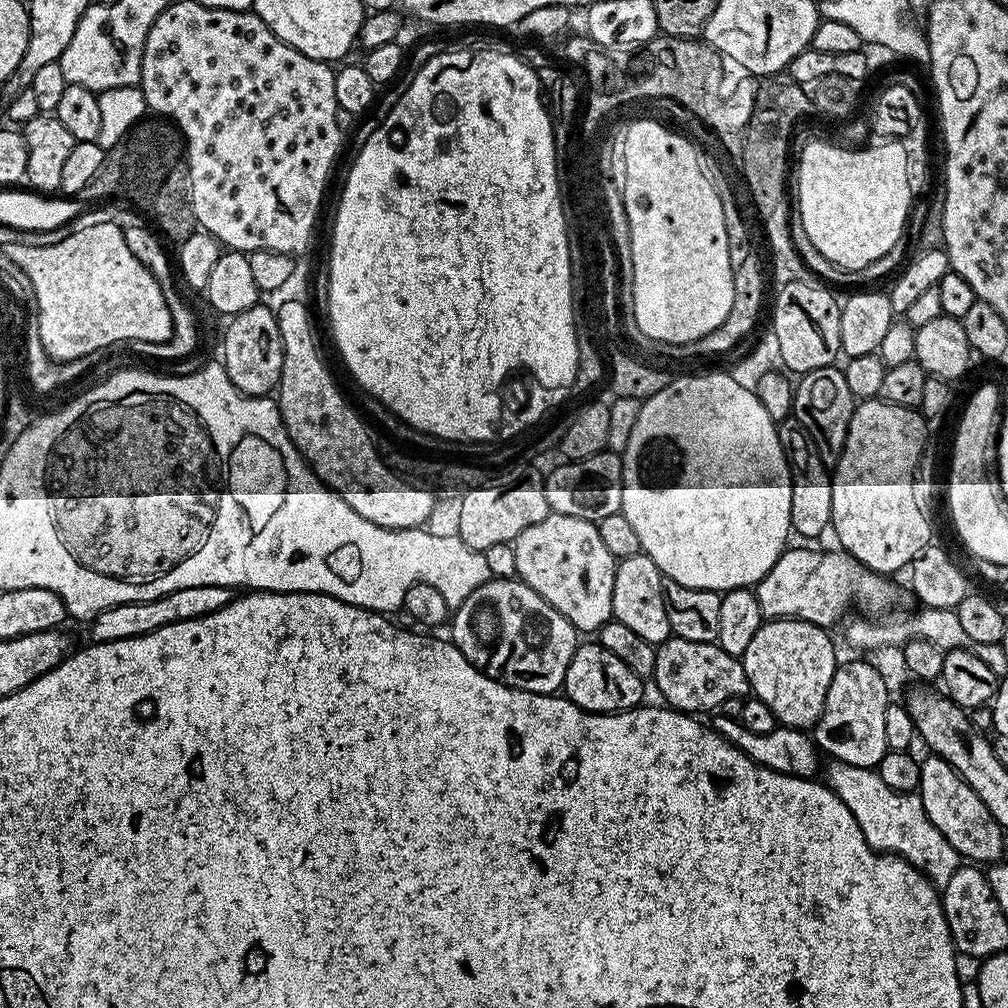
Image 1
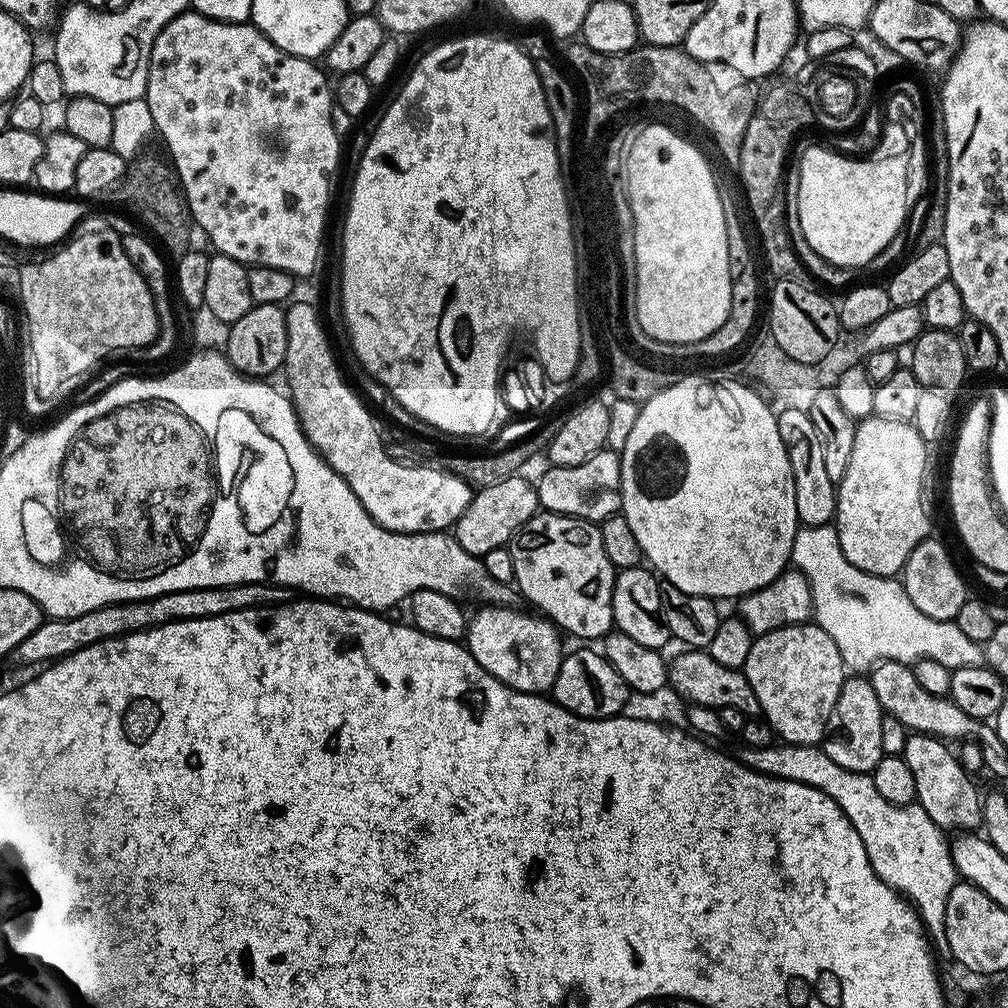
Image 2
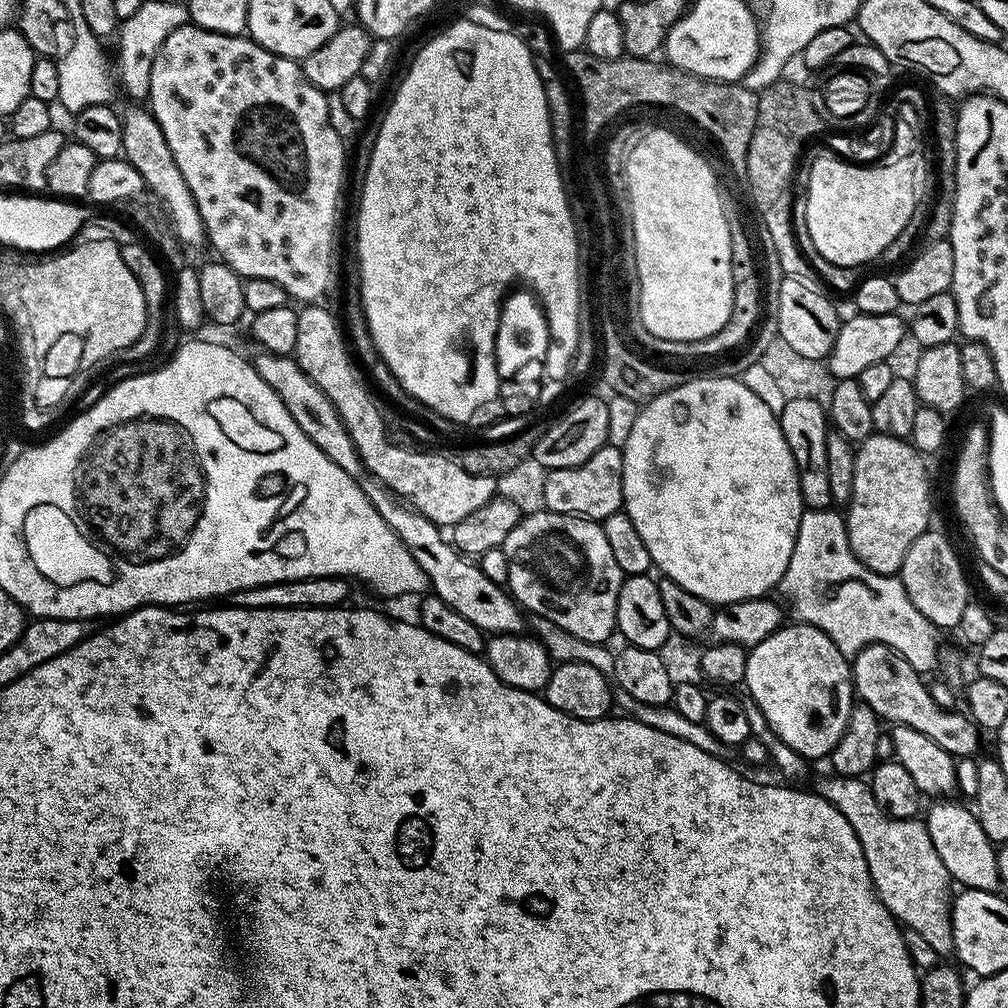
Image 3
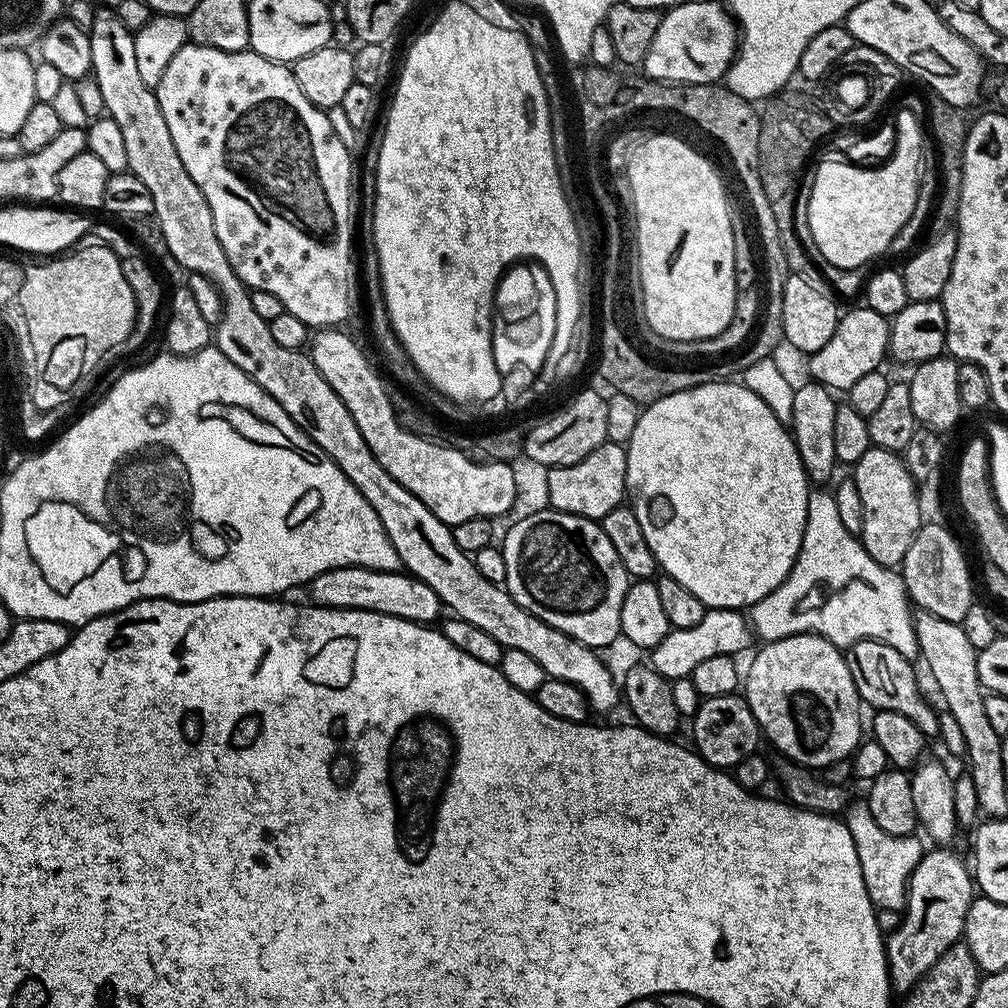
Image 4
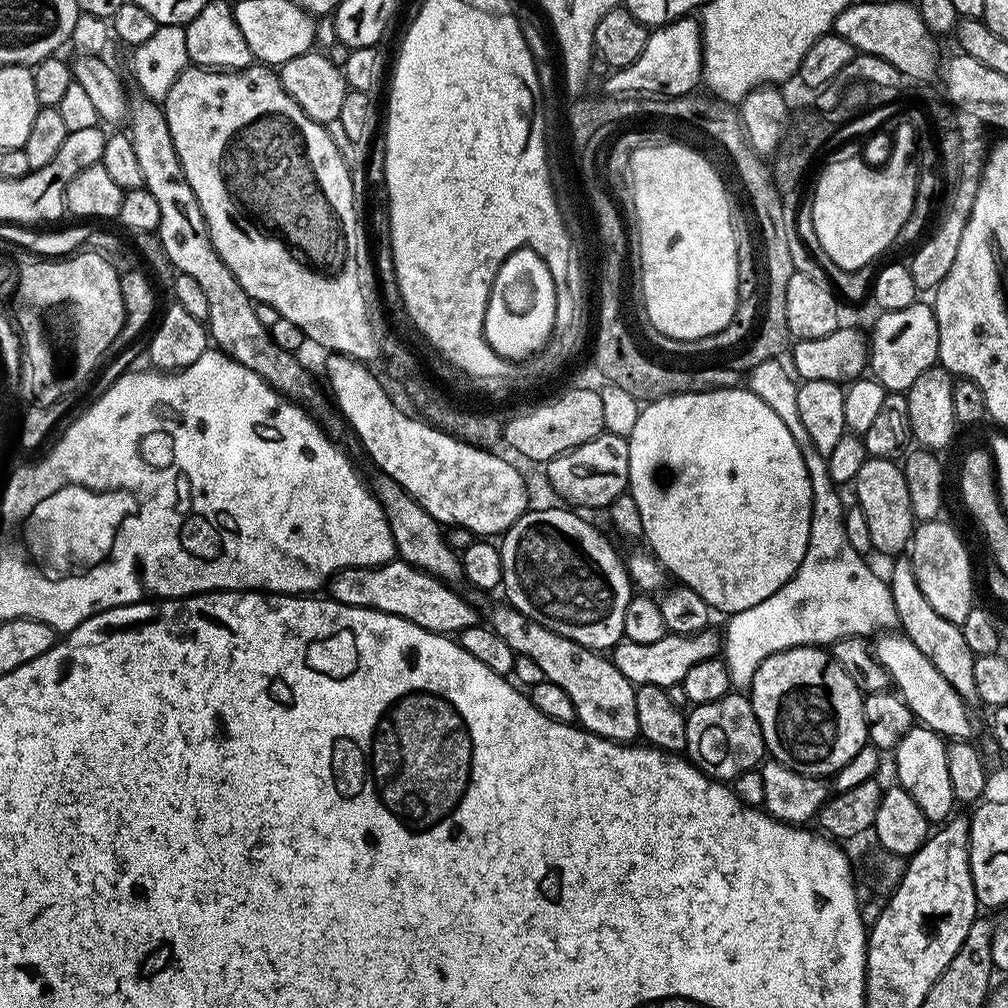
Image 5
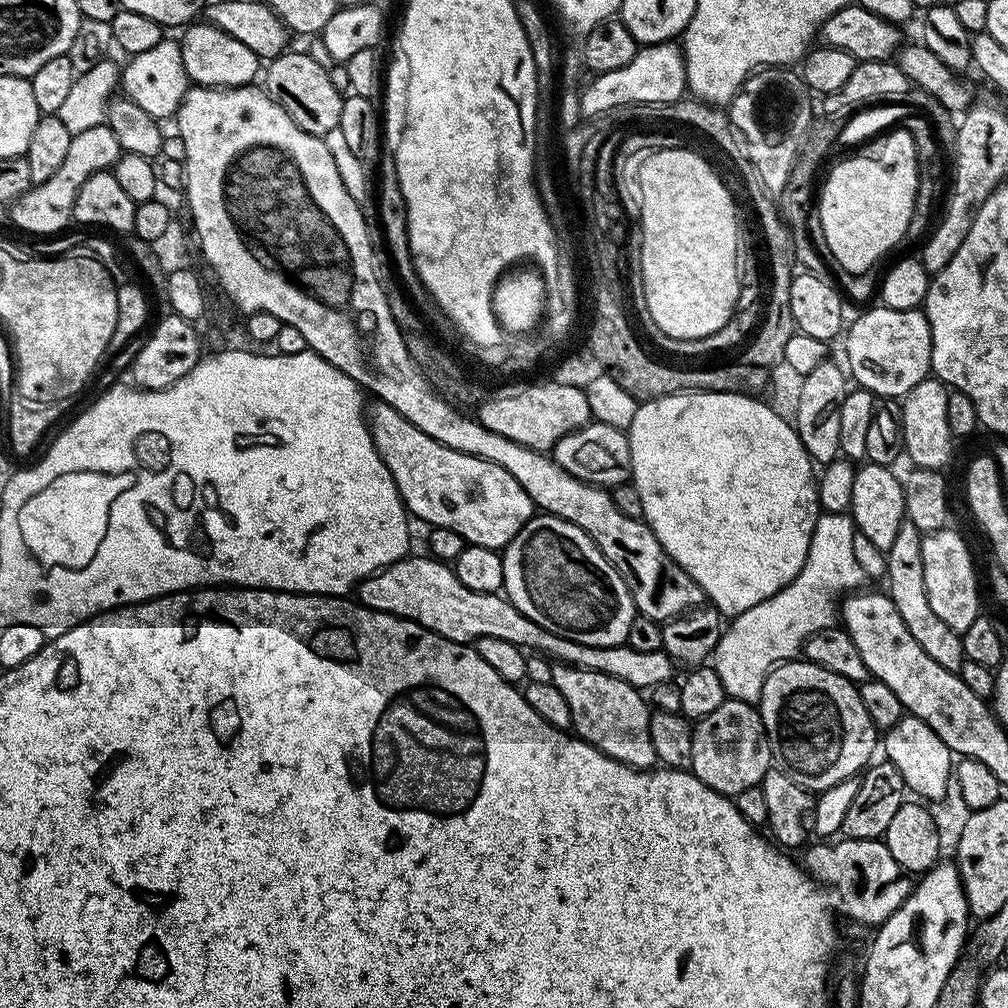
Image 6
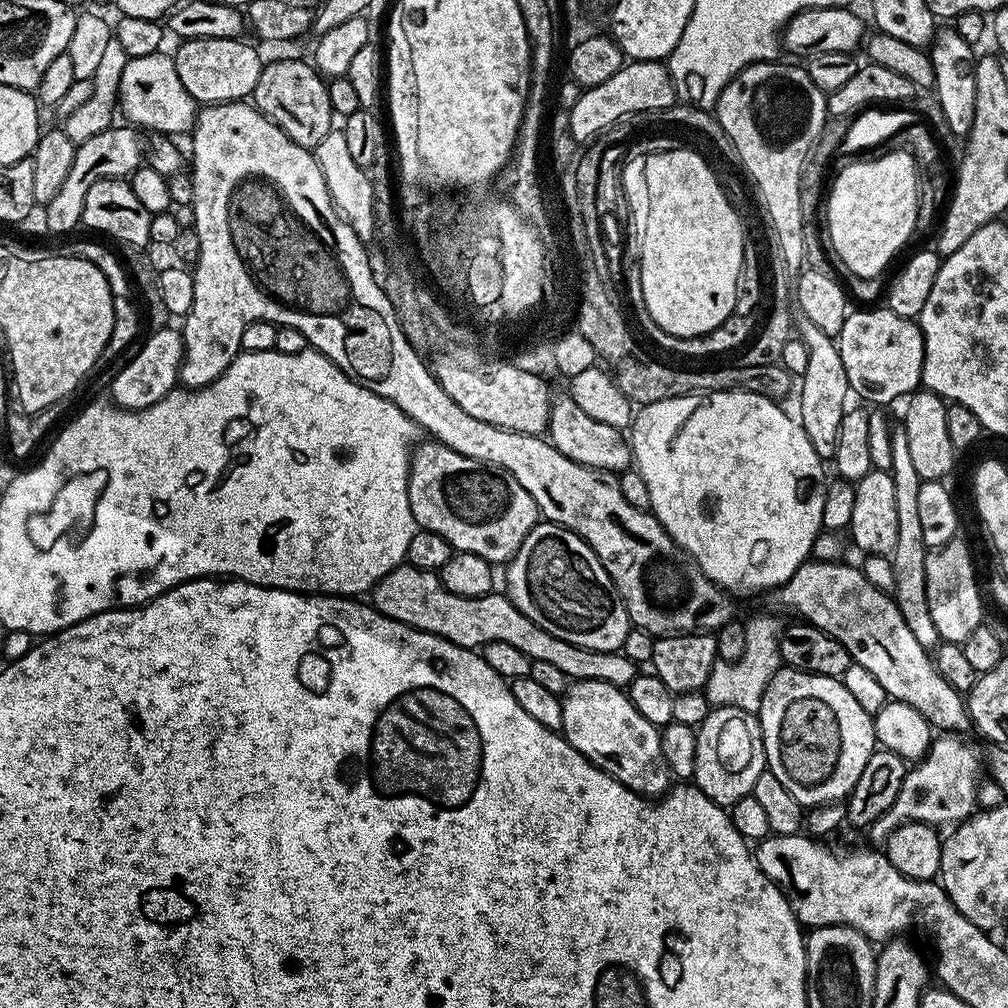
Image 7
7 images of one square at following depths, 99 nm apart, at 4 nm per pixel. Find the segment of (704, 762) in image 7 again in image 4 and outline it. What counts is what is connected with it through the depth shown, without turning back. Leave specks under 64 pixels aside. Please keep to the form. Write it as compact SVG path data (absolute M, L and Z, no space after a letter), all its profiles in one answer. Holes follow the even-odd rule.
M740 694L701 699L700 707L697 708L696 715L691 717L690 724L693 740L691 743L695 751L713 768L735 770L742 758L761 747L760 740L762 744L760 723L754 718L748 701Z

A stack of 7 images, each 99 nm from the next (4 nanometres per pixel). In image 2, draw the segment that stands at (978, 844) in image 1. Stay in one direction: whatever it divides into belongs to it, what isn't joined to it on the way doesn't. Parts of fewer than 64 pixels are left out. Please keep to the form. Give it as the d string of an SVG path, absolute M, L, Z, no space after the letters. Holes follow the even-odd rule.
M923 734L909 735L904 747L904 761L914 774L916 798L926 814L940 829L960 828L961 833L968 834L983 825L981 789L976 789L973 777L960 764L959 755L952 752L945 741Z

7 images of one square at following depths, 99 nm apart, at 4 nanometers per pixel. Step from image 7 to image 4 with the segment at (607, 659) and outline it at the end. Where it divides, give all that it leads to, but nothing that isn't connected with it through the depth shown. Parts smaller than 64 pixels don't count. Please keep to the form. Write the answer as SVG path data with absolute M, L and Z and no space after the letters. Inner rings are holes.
M342 566L334 570L326 570L315 576L306 585L306 592L312 595L311 603L317 608L366 610L387 616L397 616L403 620L413 620L415 624L425 626L441 619L442 605L438 594L434 594L434 590L426 586L426 582L416 579L415 576L404 570L383 572L373 568ZM710 608L705 611L698 626L669 630L666 638L662 638L662 642L658 642L658 646L651 649L650 663L652 668L658 670L658 674L662 674L667 680L682 680L691 677L694 668L708 658L719 655L739 657L739 652L753 647L752 640L754 641L752 625L749 617L741 609Z

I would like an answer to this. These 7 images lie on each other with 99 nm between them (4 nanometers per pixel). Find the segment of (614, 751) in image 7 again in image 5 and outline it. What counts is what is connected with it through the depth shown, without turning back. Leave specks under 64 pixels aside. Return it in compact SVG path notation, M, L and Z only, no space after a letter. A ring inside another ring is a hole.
M511 606L503 607L493 610L490 627L502 634L502 639L517 656L534 658L534 663L538 665L538 670L542 670L547 683L562 686L562 690L570 694L579 727L607 740L615 740L618 744L627 744L640 736L638 710L634 706L636 688L607 655L529 620Z

